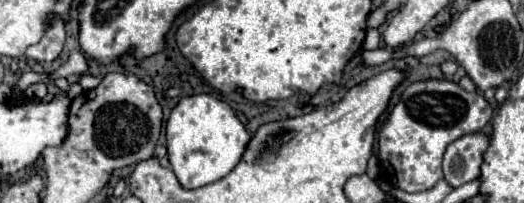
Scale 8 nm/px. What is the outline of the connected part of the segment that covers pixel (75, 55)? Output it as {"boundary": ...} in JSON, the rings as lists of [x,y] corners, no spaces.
{"boundary":[[[71,51],[71,55],[69,55],[69,59],[55,71],[55,73],[51,73],[51,77],[67,77],[67,75],[85,75],[85,73],[89,73],[89,63],[87,63],[87,59],[85,59],[85,55],[81,53],[81,51]]]}

